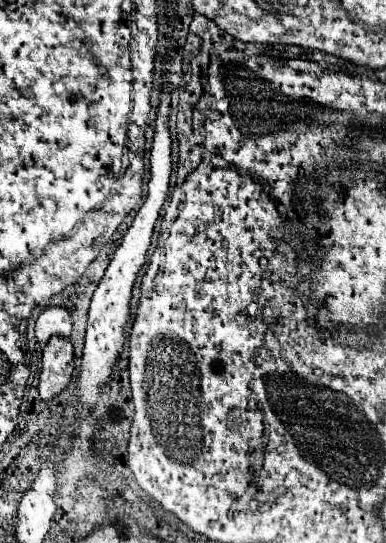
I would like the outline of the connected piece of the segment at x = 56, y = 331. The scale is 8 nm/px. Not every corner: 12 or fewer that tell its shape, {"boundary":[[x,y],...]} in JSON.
{"boundary":[[47,307],[35,323],[35,337],[71,335],[71,315],[65,307]]}

